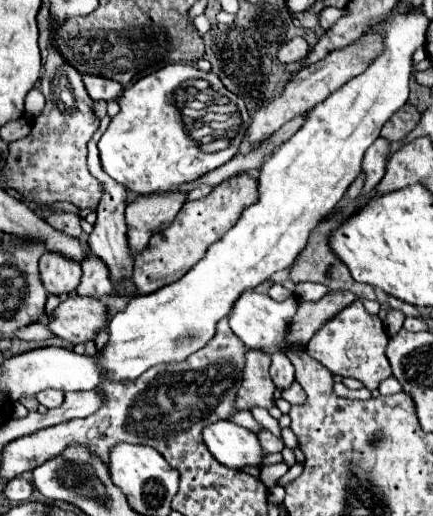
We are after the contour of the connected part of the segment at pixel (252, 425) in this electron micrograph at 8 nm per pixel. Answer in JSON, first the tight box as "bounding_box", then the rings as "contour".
{"bounding_box":[229,411,262,434],"contour":[[[239,411],[232,415],[229,420],[251,430],[255,434],[262,429],[262,426],[257,423],[250,411]]]}

